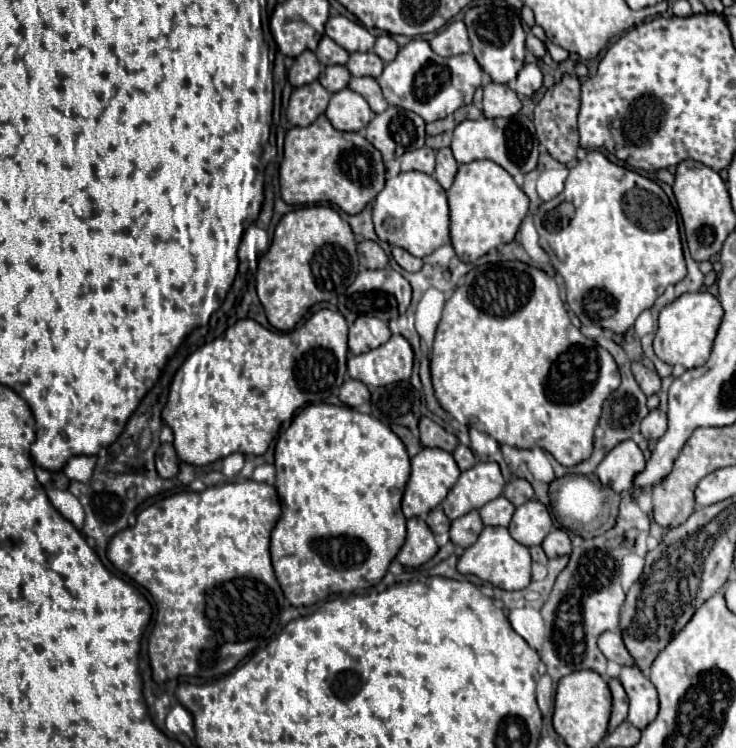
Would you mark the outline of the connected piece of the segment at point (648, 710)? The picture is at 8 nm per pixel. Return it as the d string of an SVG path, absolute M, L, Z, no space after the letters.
M621 666L619 682L627 692L629 698L629 722L643 730L647 728L659 710L659 700L657 700L657 690L651 684L647 676L637 666Z

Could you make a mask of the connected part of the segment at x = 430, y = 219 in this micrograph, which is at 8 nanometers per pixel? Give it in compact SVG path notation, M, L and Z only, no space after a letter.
M401 172L389 178L373 202L373 224L381 240L401 246L417 258L425 258L439 246L451 242L447 194L441 184L425 172Z

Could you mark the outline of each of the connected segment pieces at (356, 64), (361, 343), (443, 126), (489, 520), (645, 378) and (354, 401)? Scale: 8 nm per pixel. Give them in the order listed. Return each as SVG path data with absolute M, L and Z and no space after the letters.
M353 52L347 62L347 70L351 76L371 76L379 78L385 62L375 52Z
M359 316L349 328L349 350L353 354L363 354L379 348L391 338L391 332L383 320L375 316Z
M447 116L447 118L441 118L441 120L427 124L427 134L435 136L435 134L443 134L443 132L453 132L455 126L457 126L455 116Z
M499 496L491 502L487 502L479 510L481 520L483 520L485 526L507 526L511 522L513 512L515 512L515 506L505 496Z
M633 362L633 376L637 380L637 384L641 386L641 390L651 396L651 394L657 394L659 388L661 388L661 378L657 376L655 370L649 370L645 368L641 362Z
M347 380L343 386L341 386L341 392L339 392L339 400L351 408L357 408L361 406L363 402L369 400L369 388L365 384L361 384L359 380Z

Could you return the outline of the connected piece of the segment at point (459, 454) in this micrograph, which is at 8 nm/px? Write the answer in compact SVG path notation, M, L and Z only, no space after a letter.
M459 444L459 446L455 448L453 456L455 456L455 462L457 462L457 466L459 466L461 470L469 470L469 468L477 462L477 458L475 458L475 454L469 450L469 446L463 446L463 444Z

